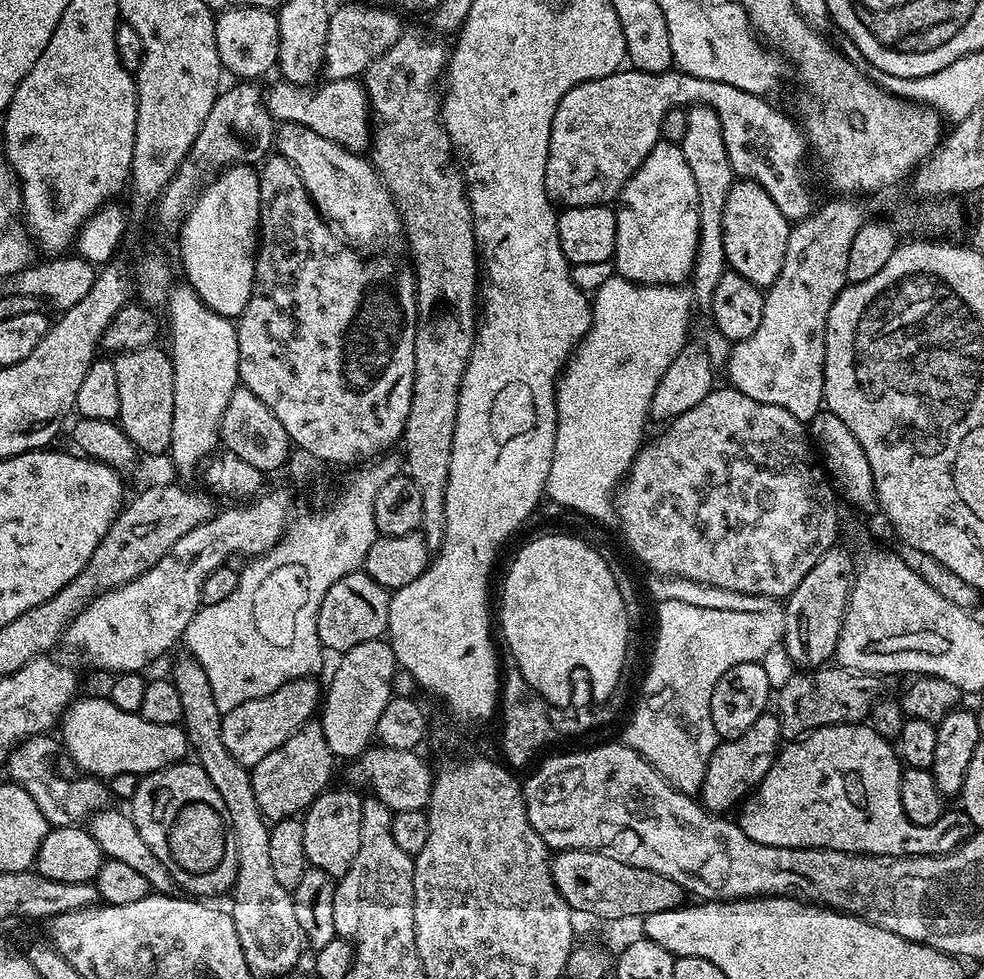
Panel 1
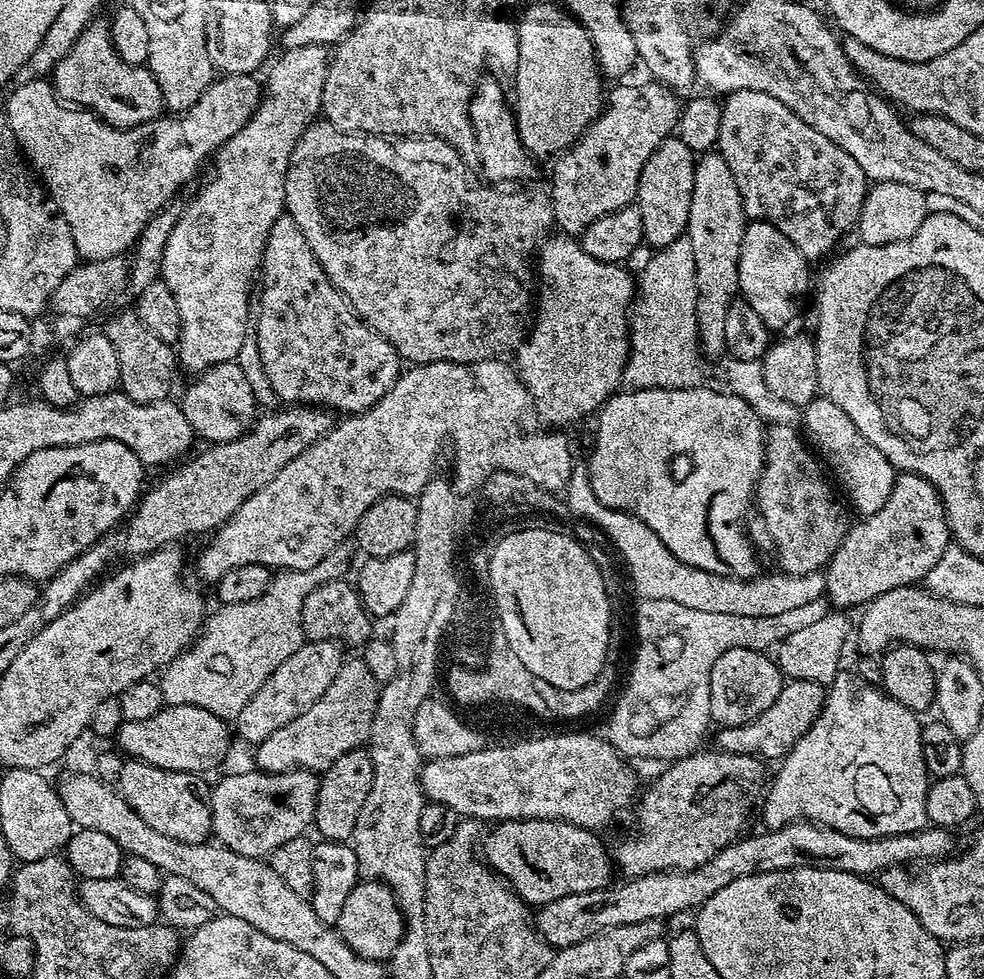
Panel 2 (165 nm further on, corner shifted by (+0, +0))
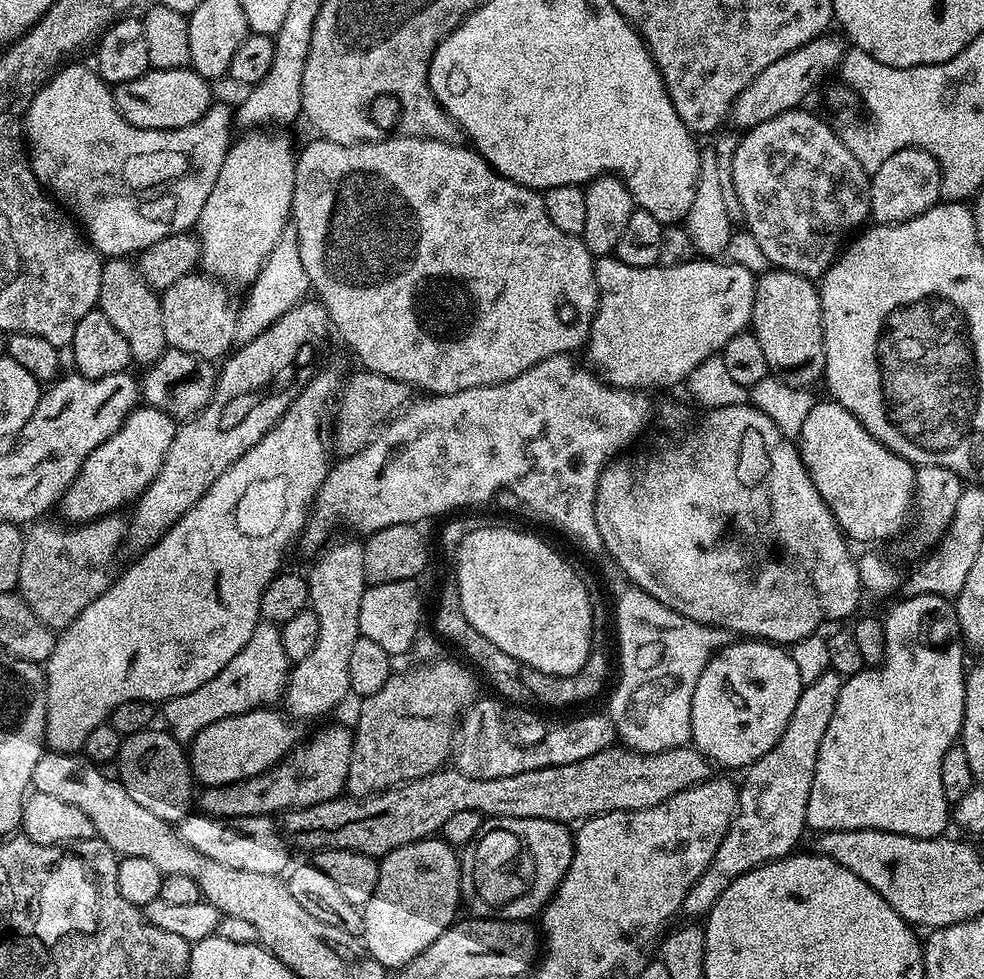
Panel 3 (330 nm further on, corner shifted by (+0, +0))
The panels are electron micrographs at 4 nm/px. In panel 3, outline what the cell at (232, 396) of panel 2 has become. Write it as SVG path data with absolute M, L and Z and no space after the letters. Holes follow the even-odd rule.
M168 348L154 363L147 365L143 372L144 377L141 375L138 380L143 403L183 422L197 416L210 402L216 389L218 368L213 361L186 354L177 348Z

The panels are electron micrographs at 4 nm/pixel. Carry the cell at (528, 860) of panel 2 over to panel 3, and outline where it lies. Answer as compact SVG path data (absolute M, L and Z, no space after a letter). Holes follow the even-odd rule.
M542 818L489 819L480 827L478 834L464 849L460 861L460 895L463 903L473 908L480 918L497 920L528 920L539 913L555 894L572 861L573 833L558 822Z

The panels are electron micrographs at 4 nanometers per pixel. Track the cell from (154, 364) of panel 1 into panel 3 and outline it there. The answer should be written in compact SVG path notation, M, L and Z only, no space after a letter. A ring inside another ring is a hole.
M108 258L101 263L102 286L98 294L98 311L106 314L106 322L126 338L133 361L147 366L160 358L168 348L166 330L162 330L162 306L156 289L140 277L135 263L128 258Z

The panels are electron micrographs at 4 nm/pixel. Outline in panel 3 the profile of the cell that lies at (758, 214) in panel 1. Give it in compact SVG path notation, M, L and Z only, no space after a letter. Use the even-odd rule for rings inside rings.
M781 268L759 273L754 290L754 310L750 330L766 354L769 369L792 387L805 388L824 374L824 327L820 309L820 289L806 276Z

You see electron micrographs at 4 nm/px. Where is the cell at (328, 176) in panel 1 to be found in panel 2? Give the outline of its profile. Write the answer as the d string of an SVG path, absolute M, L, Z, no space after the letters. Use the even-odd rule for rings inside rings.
M327 122L309 124L290 154L284 195L287 215L291 216L302 238L310 246L314 258L324 271L324 277L336 288L348 307L387 344L392 345L401 361L412 366L434 362L477 364L483 360L507 357L508 351L509 355L520 347L530 328L530 317L534 312L534 257L554 224L549 205L524 192L508 192L512 190L489 186L484 182L471 184L463 158L450 145L440 140L424 139L404 138L393 142L388 138L365 138L359 134L339 132Z

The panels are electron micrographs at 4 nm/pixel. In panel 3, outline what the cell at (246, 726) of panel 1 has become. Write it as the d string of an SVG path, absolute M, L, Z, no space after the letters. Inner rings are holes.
M356 539L357 541L338 540L329 543L313 559L317 560L313 562L312 569L306 572L310 610L318 618L320 633L318 642L314 642L314 650L310 650L310 654L306 654L306 658L295 661L294 667L288 673L286 687L282 693L282 704L288 707L287 715L293 721L312 720L315 716L324 716L331 708L338 707L344 699L349 699L350 696L350 650L361 635L358 626L358 606L362 606L362 594L366 587L364 545L359 539Z

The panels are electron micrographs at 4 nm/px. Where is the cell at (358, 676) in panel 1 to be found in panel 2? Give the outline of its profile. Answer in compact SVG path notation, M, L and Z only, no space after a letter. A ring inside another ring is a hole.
M356 658L349 664L348 661L341 663L334 682L326 688L326 694L322 694L322 698L318 698L318 702L314 706L310 706L310 710L306 710L298 718L294 718L294 722L282 726L282 730L270 734L270 738L266 738L266 742L255 745L255 767L259 771L269 774L329 768L335 760L342 758L348 752L357 751L367 741L372 731L377 695L378 685L368 672L368 668L365 667L363 659Z

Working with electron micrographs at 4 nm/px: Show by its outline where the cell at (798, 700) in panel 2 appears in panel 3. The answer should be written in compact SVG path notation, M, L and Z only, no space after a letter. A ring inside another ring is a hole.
M613 746L598 754L590 754L590 758L570 762L566 766L551 764L538 770L526 770L522 774L510 774L506 778L470 778L457 772L455 767L448 766L441 771L431 772L429 776L397 784L395 788L387 788L384 792L363 797L361 800L337 798L318 802L314 806L289 810L282 816L282 835L285 841L305 848L305 853L308 854L318 852L321 848L341 848L382 858L398 846L435 837L441 826L453 814L458 814L458 810L474 810L481 818L542 818L572 826L587 820L589 816L653 808L666 802L666 798L674 798L674 794L693 788L704 780L713 779L713 776L713 765L694 746L671 748L661 752L633 752L631 748Z

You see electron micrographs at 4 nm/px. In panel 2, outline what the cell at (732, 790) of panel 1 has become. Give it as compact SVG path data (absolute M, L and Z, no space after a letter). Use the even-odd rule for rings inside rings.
M697 750L688 756L685 760L678 760L667 765L668 768L660 777L656 780L656 785L649 790L648 793L641 795L638 800L638 807L636 812L636 824L640 827L640 837L637 840L624 840L617 846L616 852L614 850L614 864L617 869L620 868L625 872L628 878L637 878L640 876L654 875L656 872L690 872L695 868L698 868L710 862L716 854L721 852L726 846L735 844L740 832L744 828L744 823L748 820L748 815L752 812L752 807L757 807L758 801L762 796L762 789L766 784L766 776L764 780L764 768L765 765L761 761L757 760L754 756L730 756L727 753L719 750L711 750L712 752L704 752L705 750Z

